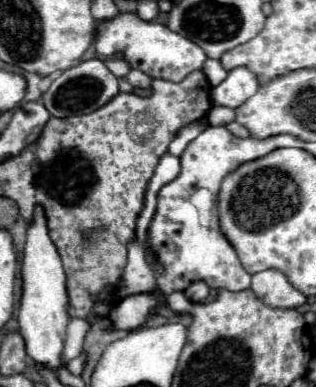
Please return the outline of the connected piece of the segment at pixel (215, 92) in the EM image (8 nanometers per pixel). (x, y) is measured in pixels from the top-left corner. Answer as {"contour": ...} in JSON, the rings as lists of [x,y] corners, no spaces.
{"contour":[[[236,67],[228,73],[228,77],[220,85],[210,89],[210,101],[212,105],[236,109],[256,91],[258,91],[256,75],[246,67]]]}

